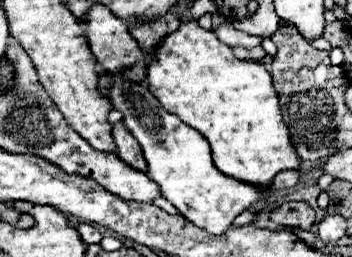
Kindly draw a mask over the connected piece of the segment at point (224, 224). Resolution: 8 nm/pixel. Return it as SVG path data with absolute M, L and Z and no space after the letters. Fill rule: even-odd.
M108 75L112 81L112 87L108 91L108 97L114 105L114 109L124 113L124 125L130 129L130 133L138 139L142 145L144 157L148 161L146 175L158 183L160 193L164 199L168 199L182 217L192 221L196 227L206 229L212 235L222 235L228 231L232 221L246 211L248 207L256 205L264 197L268 197L274 191L284 191L296 187L304 171L282 171L274 183L272 189L266 193L262 189L256 189L252 185L246 185L242 181L236 181L232 177L224 177L210 155L210 145L204 141L204 135L194 131L192 127L184 125L176 115L170 115L156 97L148 91L146 85L130 83L122 79L120 75Z

